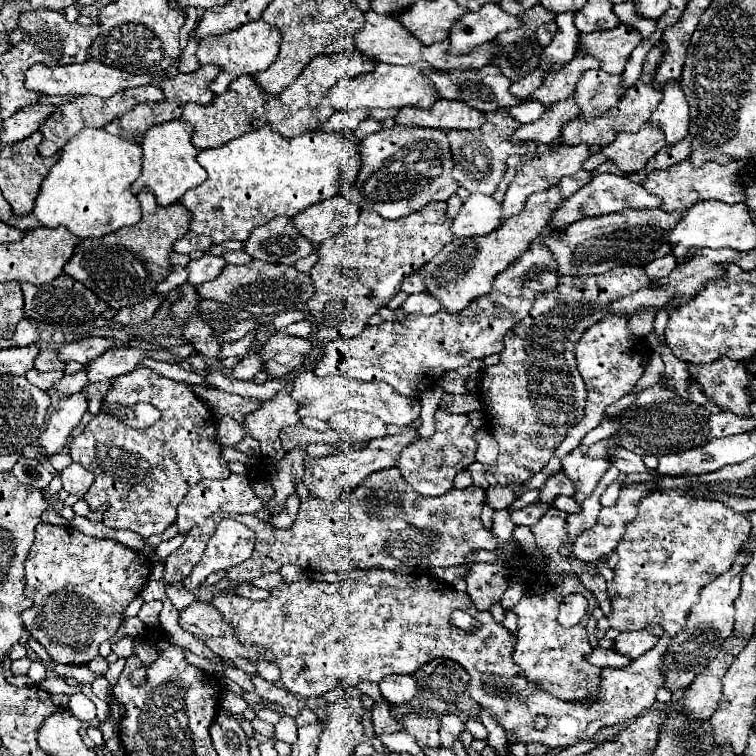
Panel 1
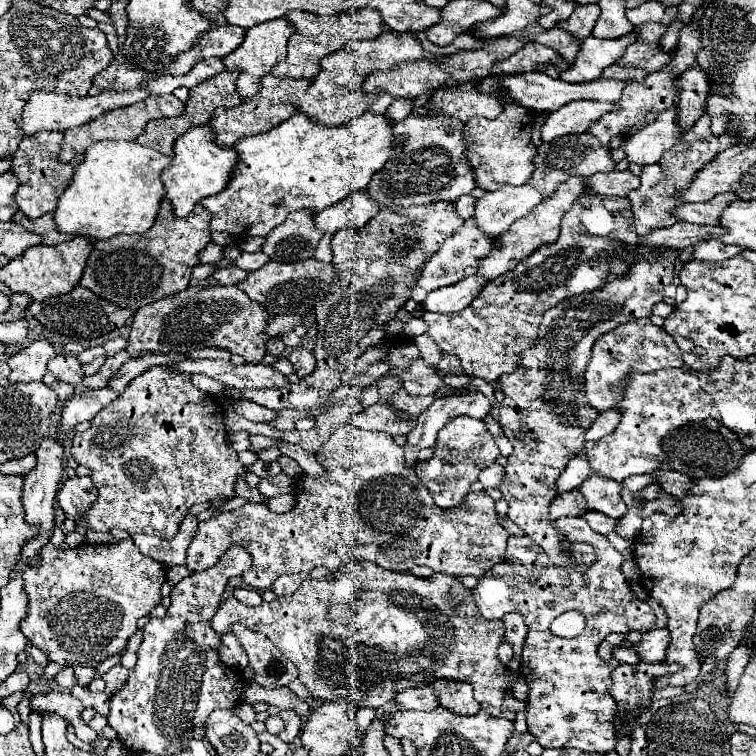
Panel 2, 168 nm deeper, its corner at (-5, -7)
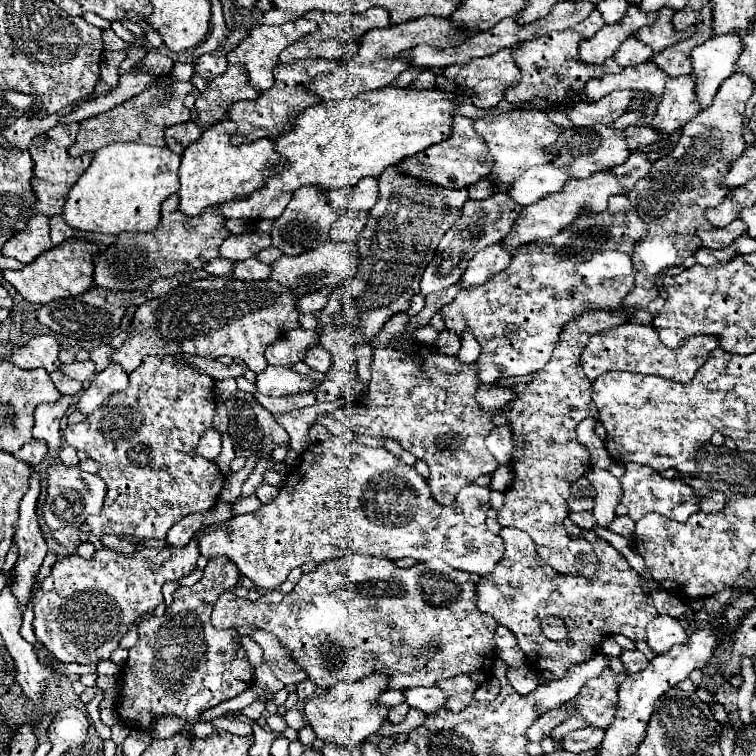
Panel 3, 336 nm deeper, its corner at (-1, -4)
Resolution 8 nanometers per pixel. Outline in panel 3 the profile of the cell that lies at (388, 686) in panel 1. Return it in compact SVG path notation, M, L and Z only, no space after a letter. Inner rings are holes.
M432 686L432 688L408 688L404 692L406 696L406 702L412 706L412 708L418 708L426 714L432 714L432 712L438 712L440 708L444 708L448 696L444 690L440 690L438 686Z

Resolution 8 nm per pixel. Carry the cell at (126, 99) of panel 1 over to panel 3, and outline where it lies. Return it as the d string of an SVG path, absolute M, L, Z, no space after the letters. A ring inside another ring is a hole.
M160 74L156 82L144 88L140 94L128 98L116 108L108 110L108 114L98 114L96 118L88 118L80 122L80 132L76 144L68 150L72 156L82 156L88 152L96 152L114 142L144 142L154 146L166 146L164 130L174 124L182 124L190 120L190 112L184 106L184 98L194 92L192 82L174 80L172 74Z

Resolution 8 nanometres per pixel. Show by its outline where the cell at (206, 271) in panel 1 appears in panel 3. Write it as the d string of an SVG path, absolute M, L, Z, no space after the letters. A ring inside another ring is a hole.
M248 258L242 262L236 262L234 278L238 280L266 280L272 274L272 266L260 262L258 258Z

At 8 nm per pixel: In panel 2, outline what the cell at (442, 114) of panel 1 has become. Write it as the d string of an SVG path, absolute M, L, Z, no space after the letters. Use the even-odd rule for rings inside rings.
M476 83L460 85L460 89L440 89L432 93L426 103L428 115L454 117L468 123L472 117L496 119L502 113L502 103L496 95L482 95L476 91Z

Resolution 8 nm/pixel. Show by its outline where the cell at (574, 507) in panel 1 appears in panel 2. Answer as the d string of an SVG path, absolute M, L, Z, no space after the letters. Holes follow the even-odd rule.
M586 511L582 517L590 523L590 527L592 527L596 533L602 533L602 535L608 535L608 533L614 529L614 525L616 525L614 519L606 517L606 515L602 515L602 513L596 513L596 511Z

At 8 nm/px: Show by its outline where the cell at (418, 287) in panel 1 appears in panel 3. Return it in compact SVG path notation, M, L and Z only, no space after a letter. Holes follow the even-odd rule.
M498 192L486 200L468 200L464 204L460 218L456 220L456 226L452 226L452 230L448 230L448 234L444 234L444 238L440 240L440 246L436 250L436 256L426 266L426 270L422 274L422 282L420 282L420 292L432 294L432 292L438 292L438 290L444 290L444 288L456 284L462 278L462 274L468 268L474 254L496 242L502 242L508 236L512 222L516 218L520 218L520 214L522 214L520 204L516 204L508 196L508 192Z

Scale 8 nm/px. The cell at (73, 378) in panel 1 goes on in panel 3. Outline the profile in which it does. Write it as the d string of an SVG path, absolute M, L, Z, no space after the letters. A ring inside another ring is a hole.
M206 278L206 280L194 280L190 284L182 284L162 298L154 298L138 306L138 314L134 318L130 336L126 342L114 352L112 362L120 362L124 370L130 374L134 372L140 364L142 358L148 354L196 354L202 358L216 360L220 356L232 356L232 358L242 358L244 364L252 372L262 372L268 362L264 358L266 346L276 342L276 338L282 338L286 332L300 328L298 322L298 306L296 306L296 294L288 286L282 286L276 280L260 280L260 282L244 282L244 280L230 280L230 278Z

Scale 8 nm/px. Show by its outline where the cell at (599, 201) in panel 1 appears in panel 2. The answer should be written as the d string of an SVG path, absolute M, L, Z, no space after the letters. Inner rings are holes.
M722 193L706 203L688 203L674 209L676 221L688 221L688 223L702 223L702 225L716 225L720 219L720 213L726 205L730 205L734 199L738 199L734 193Z

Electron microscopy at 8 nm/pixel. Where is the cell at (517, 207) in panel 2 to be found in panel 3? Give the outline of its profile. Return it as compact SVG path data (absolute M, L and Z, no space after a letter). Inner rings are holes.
M552 162L534 166L528 172L524 172L520 178L514 180L510 196L520 206L528 206L532 202L538 202L550 192L560 192L570 178L572 176L568 174L564 166L556 166Z

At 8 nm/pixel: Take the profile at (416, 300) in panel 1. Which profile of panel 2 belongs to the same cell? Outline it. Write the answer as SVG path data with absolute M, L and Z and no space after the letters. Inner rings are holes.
M472 275L456 285L428 293L422 307L432 313L456 313L456 311L462 311L470 301L474 301L474 297L480 293L482 287L484 287L484 281Z

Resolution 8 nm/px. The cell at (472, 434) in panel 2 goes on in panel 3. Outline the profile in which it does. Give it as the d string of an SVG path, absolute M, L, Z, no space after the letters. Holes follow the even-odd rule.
M400 312L386 320L382 330L372 336L368 344L374 348L370 366L374 370L374 378L370 380L367 393L356 408L338 408L328 416L352 430L352 438L345 437L346 440L358 440L370 448L385 448L386 438L400 441L402 450L428 464L428 484L434 500L450 506L460 488L472 484L482 474L492 474L498 468L498 460L484 444L484 438L496 426L492 422L494 412L478 406L474 398L478 386L482 384L478 380L476 364L464 364L458 356L440 354L434 346L422 342L404 342L402 348L390 346L392 340L404 336L406 326L408 316L406 312Z

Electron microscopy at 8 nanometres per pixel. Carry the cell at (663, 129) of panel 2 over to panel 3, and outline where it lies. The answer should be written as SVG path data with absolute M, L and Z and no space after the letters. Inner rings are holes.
M694 74L668 78L652 128L664 134L674 134L676 128L682 128L696 116L700 102L694 92L694 82Z

